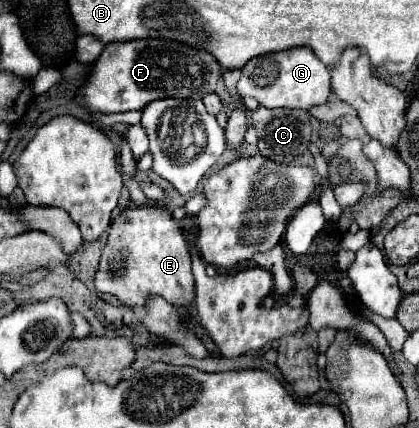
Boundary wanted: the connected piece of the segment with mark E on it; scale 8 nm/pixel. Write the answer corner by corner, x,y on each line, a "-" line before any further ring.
154,202
130,204
120,210
110,224
94,286
98,292
118,296
120,302
130,308
144,306
148,294
158,294
174,306
190,308
194,300
194,276
190,264
188,242
178,222
170,216
170,210

